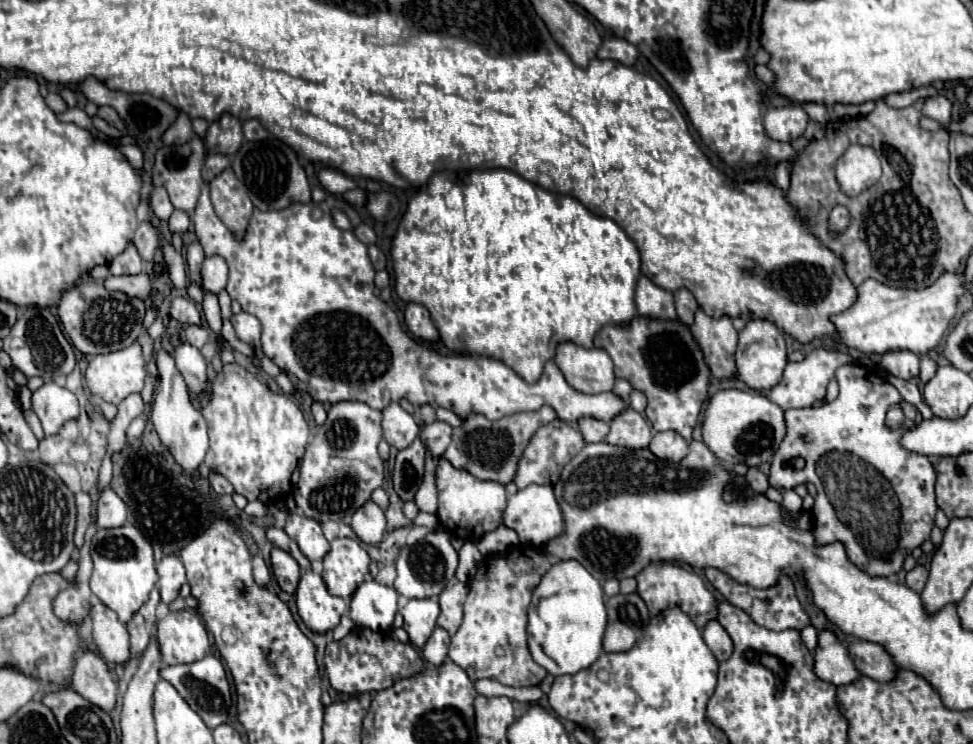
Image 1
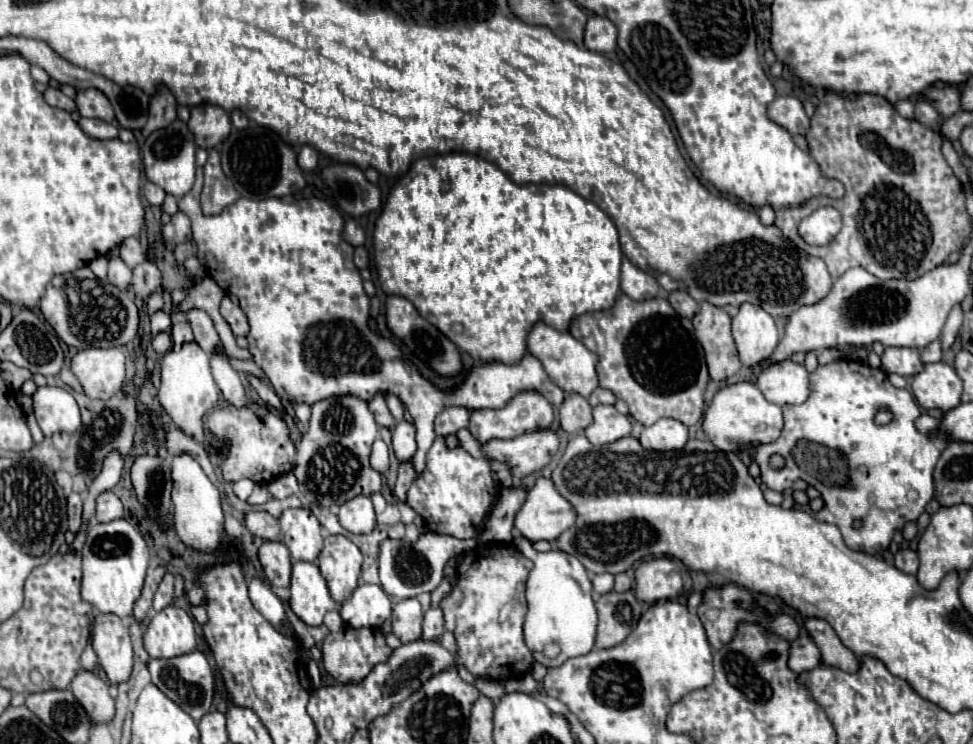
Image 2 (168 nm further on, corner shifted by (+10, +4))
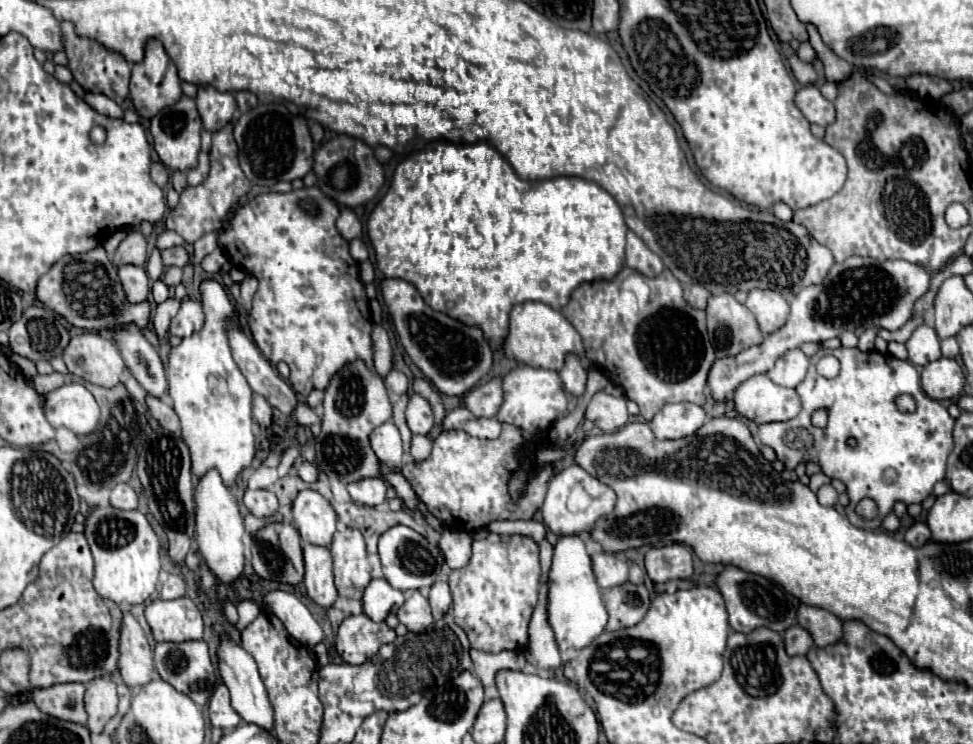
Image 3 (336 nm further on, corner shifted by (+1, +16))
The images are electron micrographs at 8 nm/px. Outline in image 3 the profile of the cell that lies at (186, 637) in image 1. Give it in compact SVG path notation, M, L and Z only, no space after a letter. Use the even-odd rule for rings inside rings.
M190 598L154 600L146 608L146 620L156 642L200 640L204 622L198 606Z

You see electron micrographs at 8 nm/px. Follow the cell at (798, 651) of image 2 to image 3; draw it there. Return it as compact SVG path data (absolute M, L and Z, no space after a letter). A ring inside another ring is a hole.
M800 624L788 628L784 632L784 640L786 640L788 656L804 656L814 646L814 640L812 640L810 632L806 628L802 628Z

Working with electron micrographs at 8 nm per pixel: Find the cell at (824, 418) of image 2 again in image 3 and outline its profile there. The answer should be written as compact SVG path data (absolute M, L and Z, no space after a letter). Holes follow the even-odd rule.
M836 348L836 350L820 350L810 358L810 368L806 380L796 386L796 392L802 400L802 410L796 418L788 422L772 422L772 424L760 424L758 426L758 438L762 444L770 446L776 452L776 458L784 464L786 470L794 470L800 462L816 462L820 464L822 472L828 478L838 478L846 484L846 492L850 496L850 504L844 508L844 514L848 520L862 530L878 530L882 528L882 520L892 512L892 506L896 502L906 504L920 504L924 498L932 494L932 488L936 482L944 480L946 476L946 458L954 448L952 440L952 428L954 418L948 414L948 410L938 402L924 394L920 386L920 376L916 378L916 368L906 362L898 360L892 354L880 354L880 352L862 352L858 348ZM824 354L834 354L842 368L840 374L832 380L826 380L816 372L816 362ZM910 394L916 400L914 412L902 412L896 406L896 396ZM824 408L828 412L828 424L822 432L822 428L816 428L812 424L812 414L816 410ZM854 438L856 446L850 446L848 440ZM894 470L896 478L888 480L886 472ZM862 498L872 498L878 504L878 516L874 520L862 520L856 516L854 506Z

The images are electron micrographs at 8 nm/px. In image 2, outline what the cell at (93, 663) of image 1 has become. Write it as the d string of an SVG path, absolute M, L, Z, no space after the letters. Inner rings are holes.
M81 672L71 682L71 692L85 708L93 724L107 724L115 716L115 700L109 694L109 686L93 672Z

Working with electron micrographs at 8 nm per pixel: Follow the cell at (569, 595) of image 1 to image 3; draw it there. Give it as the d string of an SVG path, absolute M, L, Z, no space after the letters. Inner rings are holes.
M562 536L554 546L554 558L548 572L548 624L554 630L560 652L568 648L584 648L604 632L606 622L608 612L584 540L580 536Z

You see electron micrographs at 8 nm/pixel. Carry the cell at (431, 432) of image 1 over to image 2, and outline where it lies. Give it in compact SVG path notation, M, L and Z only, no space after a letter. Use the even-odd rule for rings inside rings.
M449 406L449 408L445 408L437 416L437 420L435 420L435 432L437 434L443 434L443 436L457 434L457 430L469 426L469 416L471 416L471 410L469 408Z

